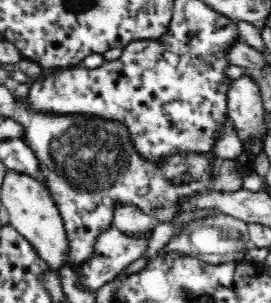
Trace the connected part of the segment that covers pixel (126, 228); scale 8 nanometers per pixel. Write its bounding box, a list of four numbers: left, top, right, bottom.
[113,204,154,236]

